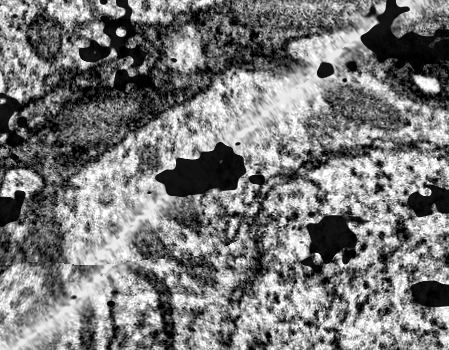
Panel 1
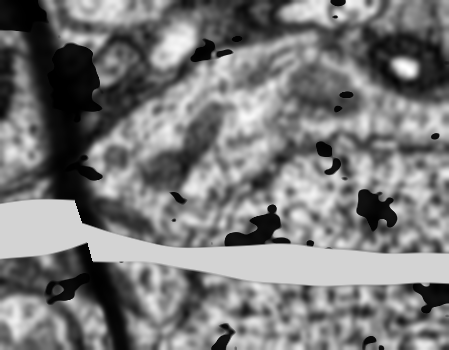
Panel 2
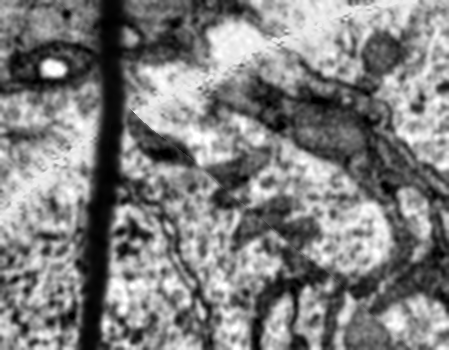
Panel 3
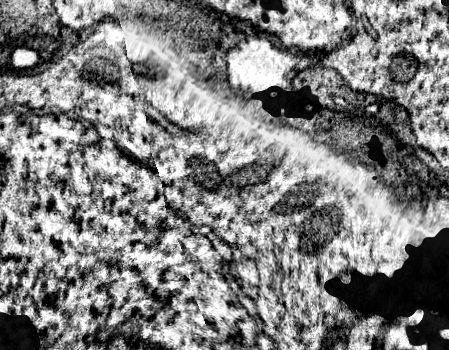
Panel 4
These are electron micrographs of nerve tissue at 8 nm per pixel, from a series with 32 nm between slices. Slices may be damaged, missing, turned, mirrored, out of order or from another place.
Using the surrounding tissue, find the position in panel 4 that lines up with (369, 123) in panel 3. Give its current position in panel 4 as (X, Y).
(394, 130)

